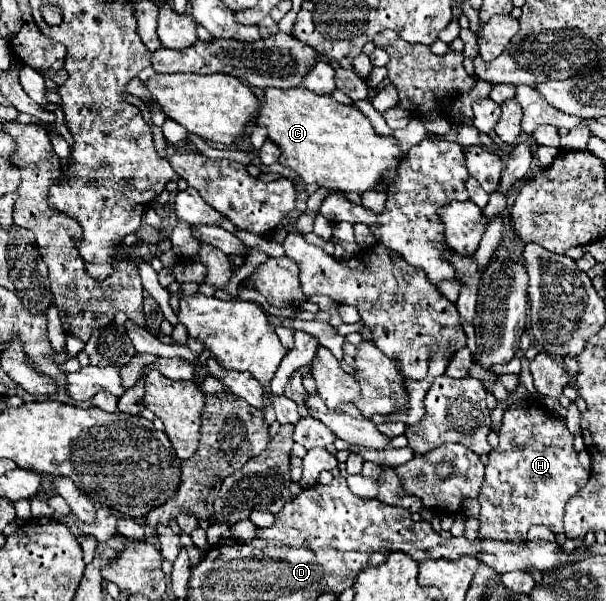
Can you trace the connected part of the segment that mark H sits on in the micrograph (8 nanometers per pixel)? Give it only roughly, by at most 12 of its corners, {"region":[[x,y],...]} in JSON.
{"region":[[538,405],[504,413],[478,497],[480,537],[562,531],[588,481]]}

